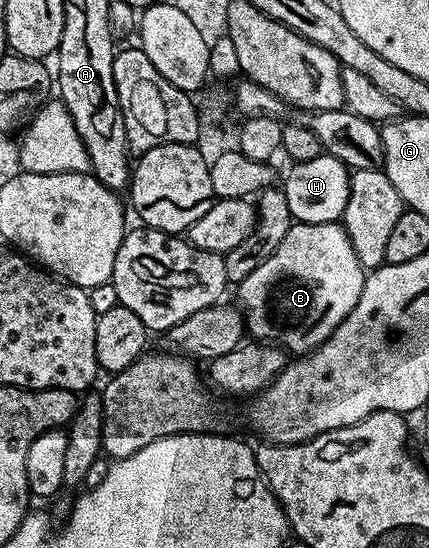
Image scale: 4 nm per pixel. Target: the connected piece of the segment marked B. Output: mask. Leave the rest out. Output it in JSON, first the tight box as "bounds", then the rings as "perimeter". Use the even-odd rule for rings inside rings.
{"bounds":[237,222,365,357],"perimeter":[[[292,222],[289,233],[285,233],[285,238],[281,241],[281,245],[277,245],[277,249],[273,249],[273,253],[269,253],[269,257],[265,257],[265,261],[261,261],[261,265],[257,265],[257,269],[253,269],[253,273],[249,273],[249,277],[245,277],[245,281],[241,281],[237,285],[237,291],[239,291],[239,300],[237,300],[237,303],[243,313],[246,334],[250,336],[252,340],[269,343],[276,347],[282,347],[284,351],[295,357],[306,355],[308,351],[316,351],[316,349],[337,329],[337,325],[341,325],[341,321],[351,312],[353,305],[357,305],[357,301],[361,297],[364,278],[365,269],[361,265],[361,261],[357,261],[357,253],[353,253],[353,245],[345,233],[342,222]]]}

